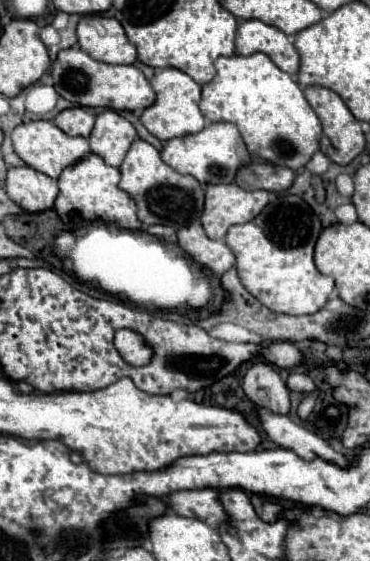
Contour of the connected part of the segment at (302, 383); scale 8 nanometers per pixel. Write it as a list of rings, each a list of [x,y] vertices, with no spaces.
[[[292,372],[288,378],[288,388],[292,392],[304,392],[308,394],[308,384],[310,384],[310,376],[300,374],[300,372]]]

